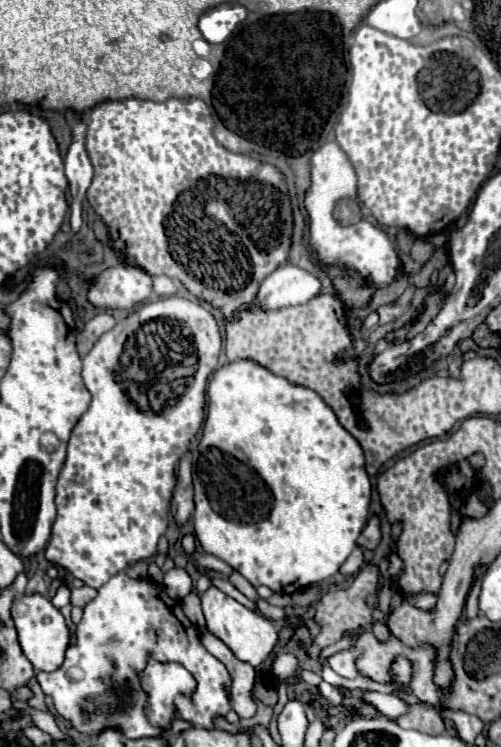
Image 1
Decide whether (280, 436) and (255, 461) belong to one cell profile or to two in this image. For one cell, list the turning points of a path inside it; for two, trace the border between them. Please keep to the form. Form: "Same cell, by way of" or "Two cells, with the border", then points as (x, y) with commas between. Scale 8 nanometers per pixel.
Same cell, by way of (271, 453)

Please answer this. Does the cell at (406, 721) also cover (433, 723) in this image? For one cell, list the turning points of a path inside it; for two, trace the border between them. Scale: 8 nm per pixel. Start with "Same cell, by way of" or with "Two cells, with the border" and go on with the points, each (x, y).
Same cell, by way of (419, 725)

